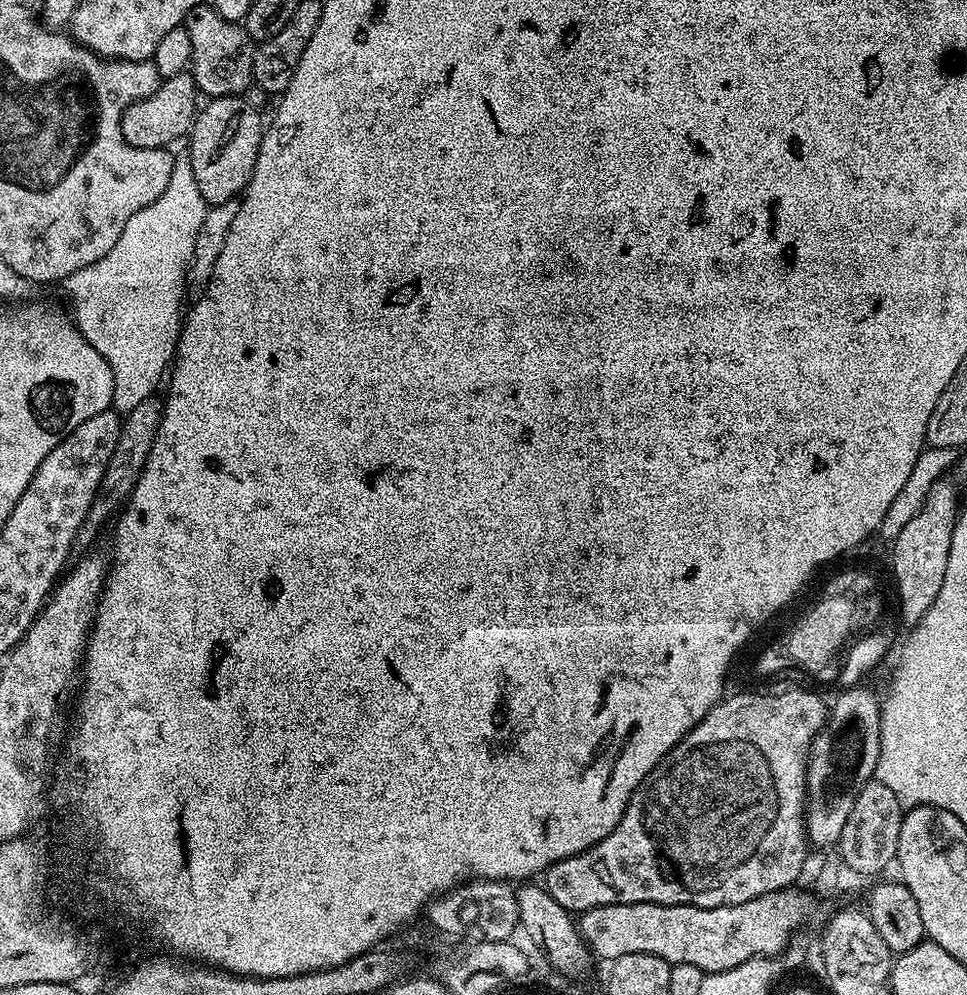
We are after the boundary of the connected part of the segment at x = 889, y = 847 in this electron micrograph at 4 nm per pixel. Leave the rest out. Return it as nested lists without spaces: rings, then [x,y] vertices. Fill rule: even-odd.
[[[878,779],[868,780],[858,794],[858,802],[854,802],[854,810],[850,810],[850,818],[846,818],[846,826],[842,826],[838,856],[843,867],[860,876],[872,876],[888,863],[891,865],[896,858],[898,830],[902,830],[904,814],[905,809],[894,798],[894,790],[882,786]]]

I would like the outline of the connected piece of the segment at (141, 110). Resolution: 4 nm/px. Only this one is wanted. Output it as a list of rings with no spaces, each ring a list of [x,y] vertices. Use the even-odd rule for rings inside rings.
[[[185,70],[161,79],[158,90],[141,100],[135,100],[120,120],[122,138],[135,148],[168,148],[175,140],[183,141],[192,131],[192,121],[198,111],[198,89],[191,71]]]

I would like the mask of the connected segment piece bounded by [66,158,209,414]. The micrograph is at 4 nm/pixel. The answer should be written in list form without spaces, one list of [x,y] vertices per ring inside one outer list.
[[[187,158],[177,159],[172,165],[170,183],[166,186],[166,190],[162,190],[162,194],[158,198],[154,198],[154,202],[150,202],[150,206],[138,210],[138,214],[134,214],[134,218],[130,218],[130,222],[126,222],[126,230],[122,230],[122,235],[118,237],[118,242],[114,242],[114,250],[110,250],[110,254],[98,258],[98,262],[90,262],[90,266],[78,270],[66,282],[68,296],[72,299],[70,315],[76,328],[86,338],[86,342],[90,342],[90,346],[94,346],[94,350],[98,350],[98,354],[102,354],[102,358],[106,358],[106,362],[112,371],[112,377],[114,378],[112,408],[115,409],[117,413],[126,414],[130,410],[134,410],[134,406],[139,406],[144,399],[157,395],[158,389],[156,389],[156,387],[159,386],[160,379],[162,379],[162,384],[166,373],[169,371],[170,365],[173,363],[176,354],[176,341],[180,338],[180,330],[182,327],[182,309],[185,307],[184,279],[185,282],[189,279],[195,242],[198,239],[198,232],[202,227],[203,218],[208,210],[209,205],[204,203],[202,190],[198,190],[198,182],[194,182],[192,163]]]

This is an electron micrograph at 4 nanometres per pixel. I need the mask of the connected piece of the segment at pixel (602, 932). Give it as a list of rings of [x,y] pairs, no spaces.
[[[799,887],[783,888],[781,892],[771,892],[762,894],[762,898],[750,898],[750,902],[738,902],[738,906],[718,906],[717,908],[703,908],[702,906],[686,906],[685,904],[611,904],[610,906],[598,906],[585,912],[579,913],[578,927],[580,936],[584,943],[588,945],[588,951],[593,957],[601,956],[604,962],[611,962],[622,958],[622,954],[654,954],[662,958],[670,965],[689,964],[698,966],[705,972],[721,972],[730,970],[734,966],[742,966],[742,962],[750,962],[757,958],[776,958],[789,947],[792,935],[800,928],[800,923],[804,920],[804,915],[808,912],[808,896],[804,892],[799,892]]]

